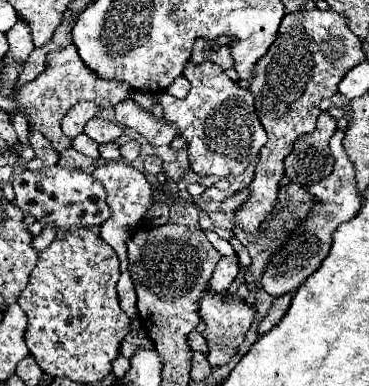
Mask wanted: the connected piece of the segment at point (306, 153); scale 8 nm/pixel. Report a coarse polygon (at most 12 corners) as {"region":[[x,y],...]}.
{"region":[[323,112],[313,134],[295,142],[285,178],[311,186],[333,170],[337,122]]}

